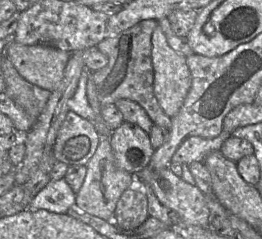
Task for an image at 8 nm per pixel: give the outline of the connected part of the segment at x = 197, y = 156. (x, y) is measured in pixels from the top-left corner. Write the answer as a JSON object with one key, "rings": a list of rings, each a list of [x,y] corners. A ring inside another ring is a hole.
{"rings":[[[226,130],[211,139],[191,136],[179,146],[172,157],[171,164],[189,165],[192,162],[203,162],[210,153],[220,151],[222,145],[230,136],[231,133]]]}

